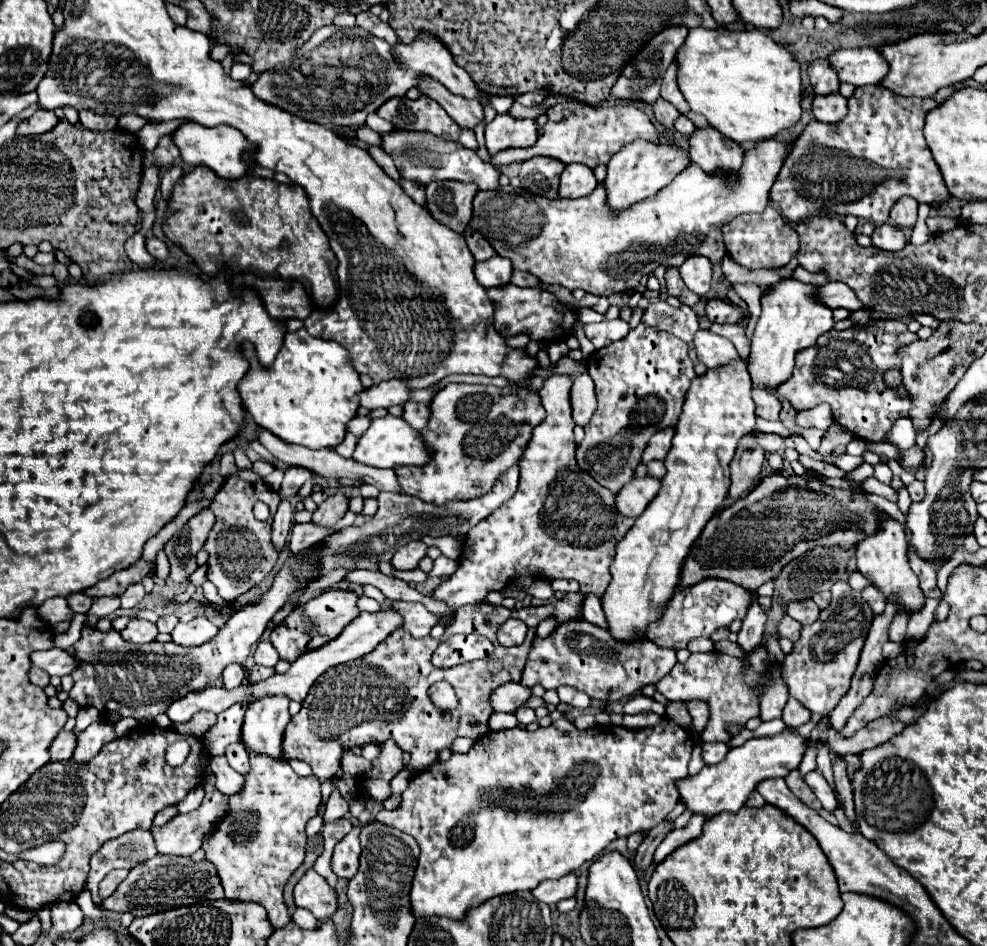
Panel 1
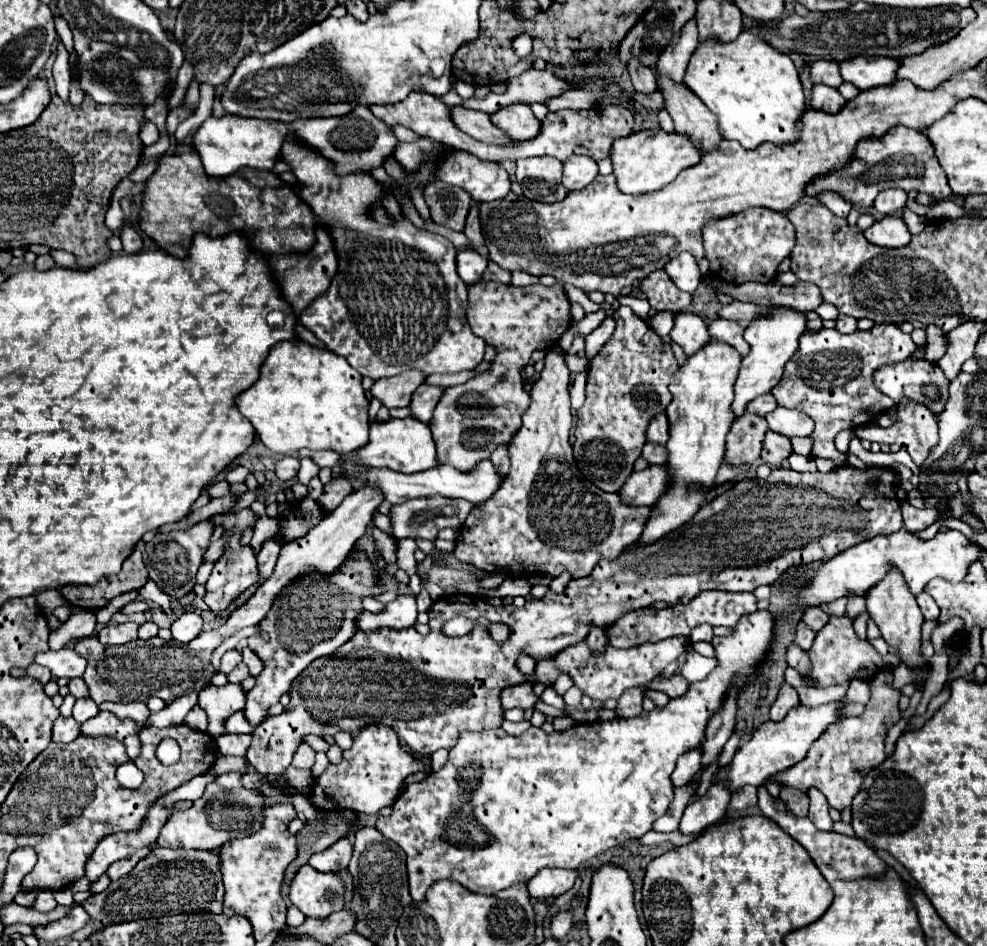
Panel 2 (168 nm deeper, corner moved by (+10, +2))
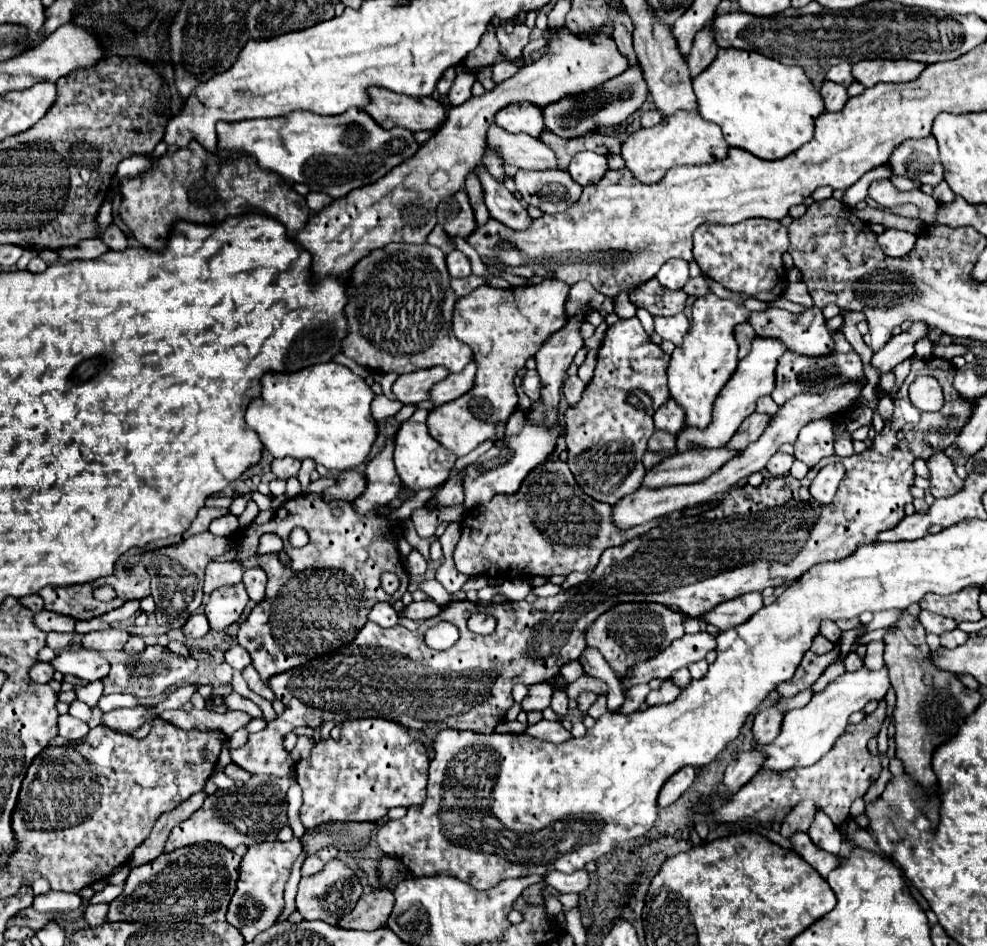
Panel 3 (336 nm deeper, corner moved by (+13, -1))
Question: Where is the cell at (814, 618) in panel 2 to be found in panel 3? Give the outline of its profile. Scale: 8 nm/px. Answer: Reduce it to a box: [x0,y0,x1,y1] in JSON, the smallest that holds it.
[821,621,841,643]

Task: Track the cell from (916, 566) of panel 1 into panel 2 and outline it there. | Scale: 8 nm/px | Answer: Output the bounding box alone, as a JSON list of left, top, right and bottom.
[916,592,940,622]

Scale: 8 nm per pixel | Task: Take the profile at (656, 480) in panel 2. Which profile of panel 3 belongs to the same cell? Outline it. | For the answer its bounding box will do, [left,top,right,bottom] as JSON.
[641,447,739,489]

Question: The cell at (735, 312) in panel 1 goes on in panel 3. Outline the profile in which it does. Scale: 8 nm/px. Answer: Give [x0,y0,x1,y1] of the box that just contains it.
[747,306,833,355]

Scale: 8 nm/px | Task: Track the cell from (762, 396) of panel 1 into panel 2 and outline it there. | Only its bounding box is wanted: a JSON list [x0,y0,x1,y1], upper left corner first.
[746,394,778,416]

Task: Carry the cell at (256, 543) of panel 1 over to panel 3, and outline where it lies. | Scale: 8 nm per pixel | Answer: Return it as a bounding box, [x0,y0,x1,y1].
[205,583,249,629]

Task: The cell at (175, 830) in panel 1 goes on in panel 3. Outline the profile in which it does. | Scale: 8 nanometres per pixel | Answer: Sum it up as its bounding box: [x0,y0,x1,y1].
[165,775,295,853]

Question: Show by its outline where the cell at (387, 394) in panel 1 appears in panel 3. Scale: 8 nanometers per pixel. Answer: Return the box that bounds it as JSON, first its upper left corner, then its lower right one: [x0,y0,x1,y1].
[391,367,449,405]

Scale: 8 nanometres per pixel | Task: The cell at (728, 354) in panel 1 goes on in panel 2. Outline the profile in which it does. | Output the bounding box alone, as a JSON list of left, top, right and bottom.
[670,312,710,356]

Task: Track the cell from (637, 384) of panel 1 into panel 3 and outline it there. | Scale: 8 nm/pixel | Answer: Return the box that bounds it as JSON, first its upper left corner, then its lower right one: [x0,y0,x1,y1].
[565,317,671,505]

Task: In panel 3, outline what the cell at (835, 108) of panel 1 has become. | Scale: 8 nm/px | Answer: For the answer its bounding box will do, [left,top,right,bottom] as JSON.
[819,81,847,113]

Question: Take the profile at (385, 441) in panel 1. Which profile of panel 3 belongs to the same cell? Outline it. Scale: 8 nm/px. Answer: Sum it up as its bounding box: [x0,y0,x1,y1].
[395,409,457,491]

